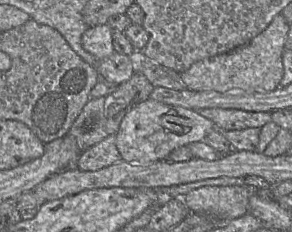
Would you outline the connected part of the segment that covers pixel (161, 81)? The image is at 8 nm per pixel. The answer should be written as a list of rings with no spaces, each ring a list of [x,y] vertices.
[[[135,50],[129,55],[129,58],[134,73],[144,75],[154,87],[165,87],[174,90],[187,89],[179,72],[149,59],[142,51]]]

